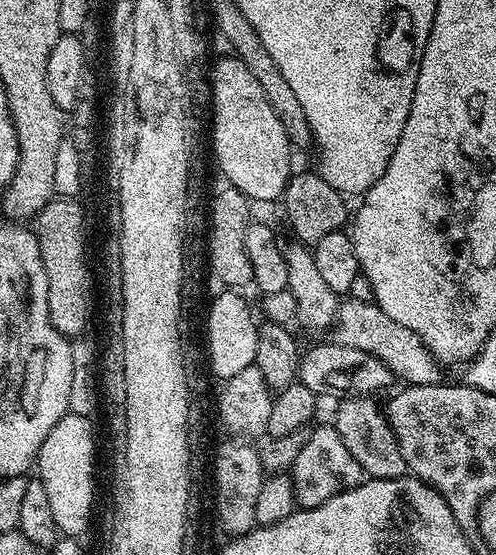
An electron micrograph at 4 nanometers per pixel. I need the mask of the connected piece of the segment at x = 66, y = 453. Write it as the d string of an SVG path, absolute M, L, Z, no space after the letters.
M59 418L38 450L35 461L36 475L47 489L51 511L55 513L58 533L74 538L77 528L85 528L85 512L89 512L89 459L93 443L89 436L89 424L85 420Z

